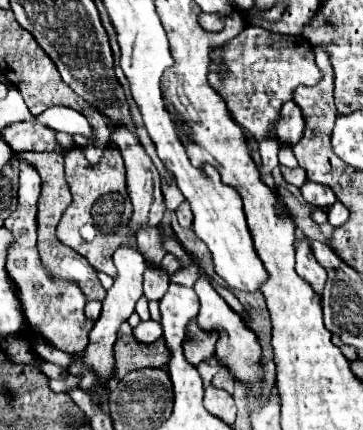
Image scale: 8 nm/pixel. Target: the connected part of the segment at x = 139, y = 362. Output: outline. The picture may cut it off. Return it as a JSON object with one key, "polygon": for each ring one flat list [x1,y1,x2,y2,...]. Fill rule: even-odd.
{"polygon":[[125,322,119,328,119,336,115,342,115,366,117,378,125,378,125,374,139,368,159,368,169,362,169,352,165,340,157,340,153,344,137,342,133,336,133,328],[129,330,129,332,127,332]]}

